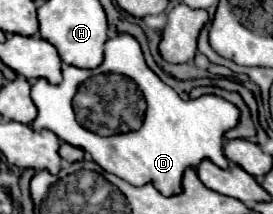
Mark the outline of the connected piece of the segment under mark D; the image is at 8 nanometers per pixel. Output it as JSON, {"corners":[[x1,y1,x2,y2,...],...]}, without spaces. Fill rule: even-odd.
{"corners":[[120,33,104,43,104,59,96,70,90,71,90,69,64,65,64,71,62,71,64,81,60,85,50,85,46,79,38,79,32,85,32,101,38,107,38,117,34,119,32,127,36,131,48,129,56,133,62,141,84,149,104,171,128,181,130,185,140,187,140,185,152,183,166,197,178,195,182,191,184,171,188,167,198,165,202,159,212,159,212,163,220,167,228,167,228,159,224,155,224,133,238,125,240,111,236,105,216,95,202,95,198,99,184,101,172,87,168,87,146,65,140,43,128,33],[98,73,126,75,138,83,146,99,144,123,138,131,102,137,84,129,76,121,72,99,80,83]]}

